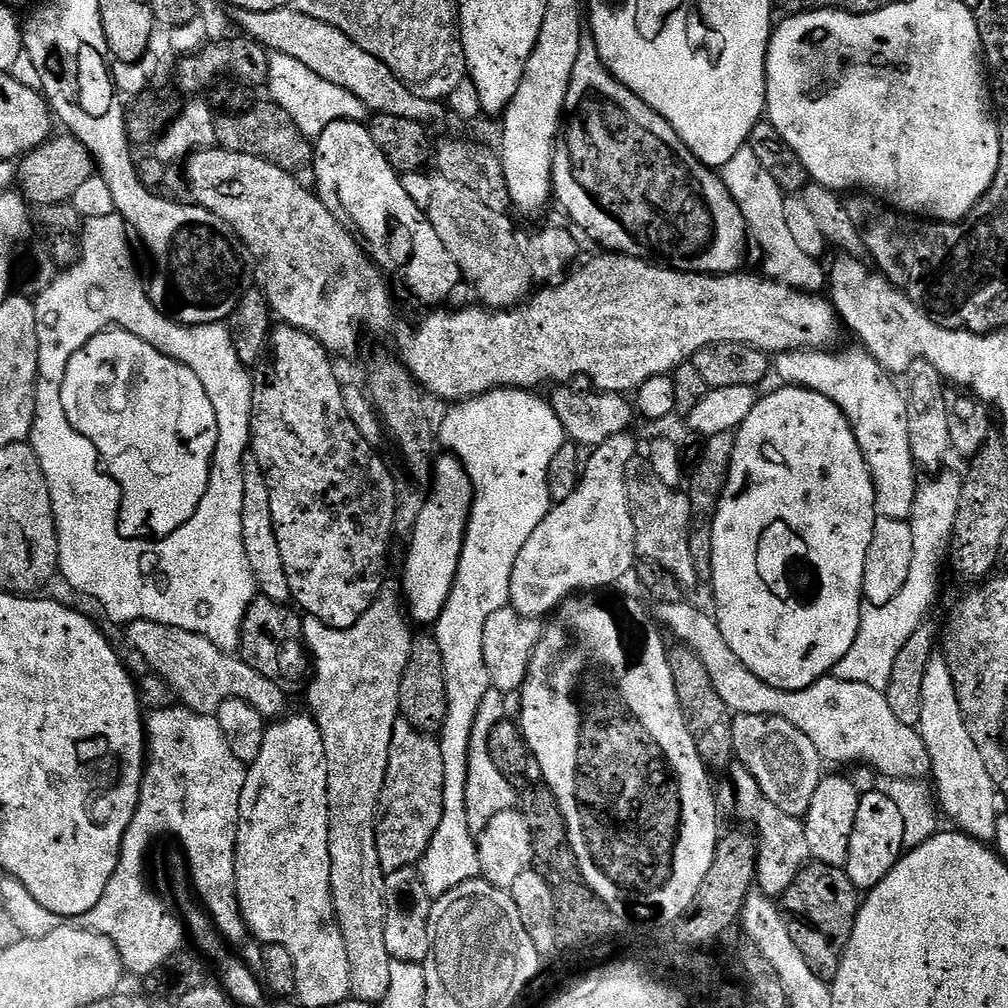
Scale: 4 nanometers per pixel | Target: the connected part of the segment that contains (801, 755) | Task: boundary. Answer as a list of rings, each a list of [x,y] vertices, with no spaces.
[[[744,715],[733,719],[732,738],[735,755],[760,783],[765,797],[786,814],[804,818],[822,779],[822,761],[810,738],[780,717]]]

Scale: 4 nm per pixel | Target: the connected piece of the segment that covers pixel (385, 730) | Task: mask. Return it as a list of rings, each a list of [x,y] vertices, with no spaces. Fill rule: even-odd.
[[[388,582],[352,628],[332,628],[322,621],[312,624],[312,642],[308,645],[309,648],[314,644],[328,644],[328,648],[316,646],[311,651],[314,674],[319,676],[320,684],[311,681],[316,685],[316,696],[306,696],[306,700],[313,708],[311,711],[325,742],[329,774],[337,796],[330,830],[331,874],[337,921],[352,964],[351,997],[365,1004],[382,1003],[391,987],[393,959],[386,944],[386,878],[377,858],[374,824],[380,795],[386,792],[389,783],[396,719],[400,712],[402,716],[400,688],[414,659],[414,639],[407,623],[401,585]]]

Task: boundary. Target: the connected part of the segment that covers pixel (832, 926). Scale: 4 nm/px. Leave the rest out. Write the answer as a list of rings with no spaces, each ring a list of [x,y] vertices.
[[[826,862],[821,865],[822,871],[806,868],[793,877],[790,889],[786,893],[788,908],[792,912],[804,912],[825,941],[814,954],[807,955],[808,962],[817,977],[831,983],[836,978],[837,968],[844,947],[852,934],[853,922],[859,912],[861,899],[857,888],[853,885],[845,869],[830,866]]]

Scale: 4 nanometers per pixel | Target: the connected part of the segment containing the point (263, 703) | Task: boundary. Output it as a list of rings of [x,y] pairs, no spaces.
[[[136,621],[129,624],[128,632],[129,647],[137,649],[142,658],[152,667],[157,676],[164,677],[172,685],[175,695],[180,696],[185,705],[193,710],[199,710],[204,714],[212,714],[217,711],[220,704],[227,700],[241,700],[248,703],[265,718],[276,718],[284,708],[284,692],[279,688],[273,677],[265,676],[259,667],[253,666],[247,659],[235,660],[237,657],[230,652],[223,652],[218,646],[214,646],[209,639],[196,635],[190,631],[178,630],[160,623],[150,621]]]

